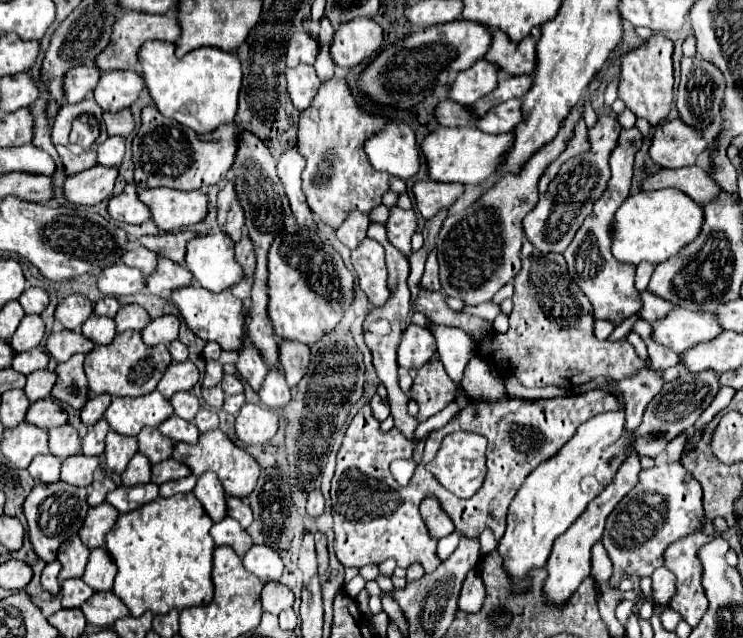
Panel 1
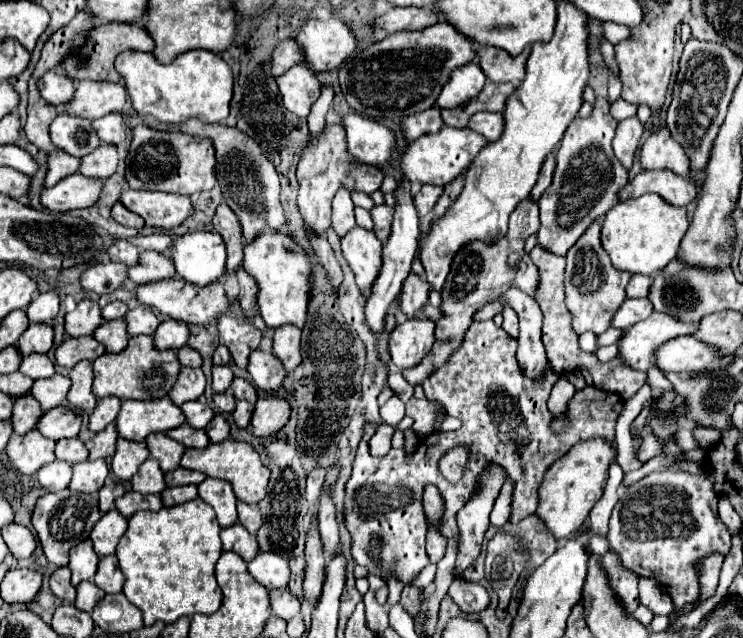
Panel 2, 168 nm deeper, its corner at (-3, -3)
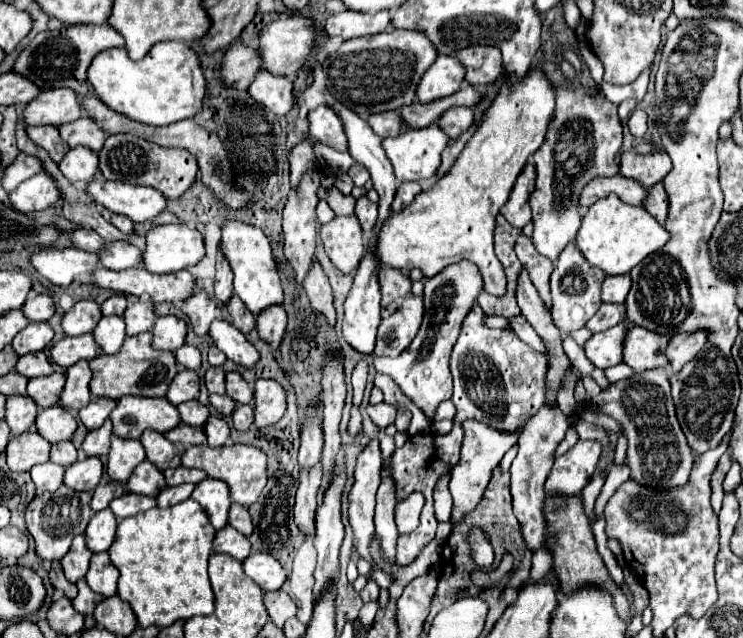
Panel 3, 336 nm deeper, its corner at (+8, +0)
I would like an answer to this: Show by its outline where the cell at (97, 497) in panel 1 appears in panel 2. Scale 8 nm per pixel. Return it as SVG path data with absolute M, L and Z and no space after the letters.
M108 482L100 488L98 496L100 496L100 512L108 512L110 508L114 508L114 500L120 498L124 494L124 486L120 482Z

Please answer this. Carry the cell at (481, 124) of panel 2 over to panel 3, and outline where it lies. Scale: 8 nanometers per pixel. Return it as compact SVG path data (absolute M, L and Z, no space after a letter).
M453 107L453 109L449 109L449 113L445 113L445 117L441 117L441 121L437 121L437 125L441 129L445 129L445 135L455 139L473 125L473 109L471 107Z

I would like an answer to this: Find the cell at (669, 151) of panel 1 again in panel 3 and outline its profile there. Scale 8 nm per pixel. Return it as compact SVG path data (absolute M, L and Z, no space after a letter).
M645 141L637 145L635 149L621 155L619 163L619 175L637 181L639 185L645 185L645 189L653 187L657 181L661 181L671 169L671 161L665 155L663 149L653 147L651 141Z

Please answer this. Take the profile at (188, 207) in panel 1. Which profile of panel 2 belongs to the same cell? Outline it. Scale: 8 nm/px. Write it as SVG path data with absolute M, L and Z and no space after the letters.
M124 190L120 202L138 216L142 216L146 220L146 226L162 230L178 228L186 218L194 214L190 198L180 194Z

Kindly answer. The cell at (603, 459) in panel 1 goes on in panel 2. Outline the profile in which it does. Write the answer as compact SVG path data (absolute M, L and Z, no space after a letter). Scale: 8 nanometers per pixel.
M588 438L586 442L574 444L560 460L556 460L556 464L548 468L548 472L544 472L544 480L538 488L538 508L534 514L556 540L576 536L576 532L586 524L590 510L602 498L608 468L614 460L614 444L608 444L608 440Z

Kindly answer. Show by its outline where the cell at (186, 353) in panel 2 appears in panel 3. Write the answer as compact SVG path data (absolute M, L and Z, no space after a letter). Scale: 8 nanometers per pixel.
M183 345L181 349L175 351L175 357L177 357L177 363L185 369L191 369L191 371L197 371L201 367L201 351L197 347L191 347L191 345Z

